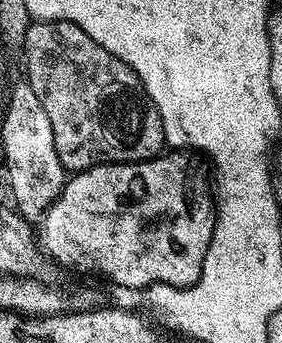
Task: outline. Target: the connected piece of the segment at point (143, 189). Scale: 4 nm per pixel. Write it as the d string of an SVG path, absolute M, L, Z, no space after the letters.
M169 150L164 154L153 157L152 160L139 160L135 164L100 164L82 172L70 175L65 186L58 194L57 200L45 212L39 227L39 244L53 260L58 260L65 268L78 268L81 272L98 272L109 280L114 280L121 288L141 288L147 290L152 284L170 284L176 288L189 288L199 282L203 270L203 258L209 249L213 237L213 222L215 219L215 200L209 197L211 180L205 177L203 169L197 165L198 157L185 150Z

